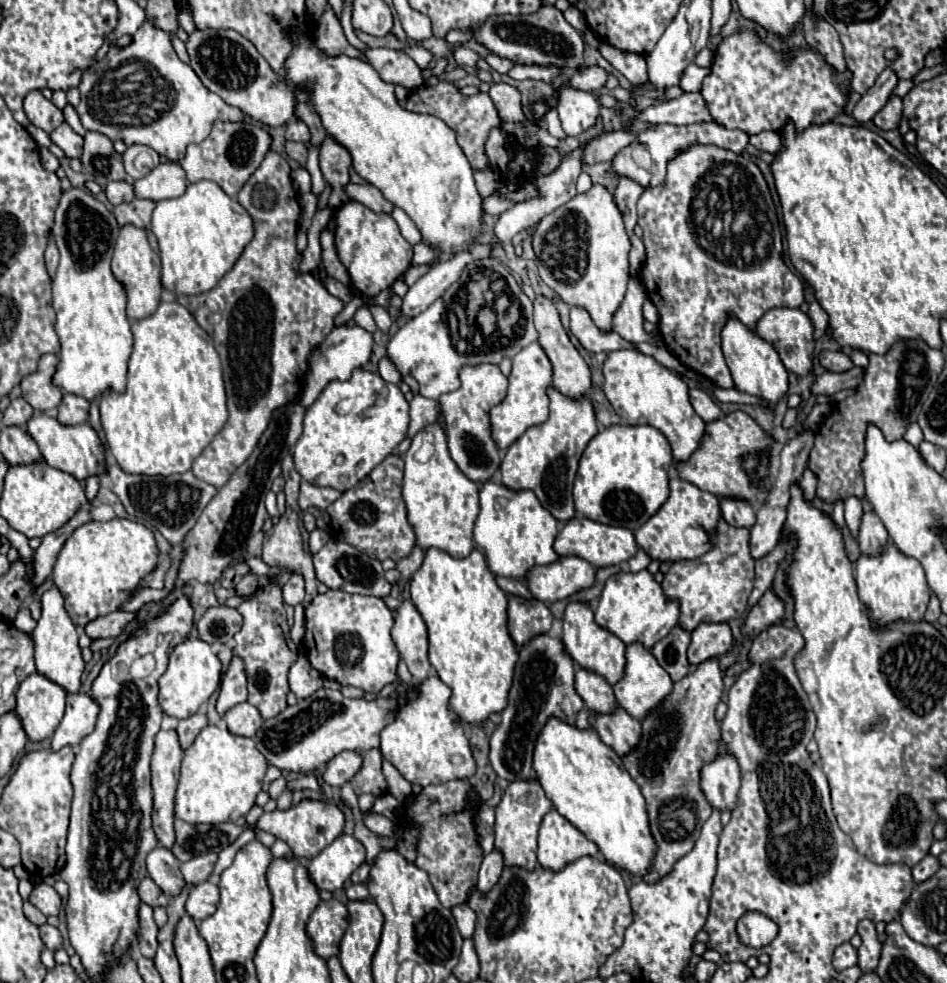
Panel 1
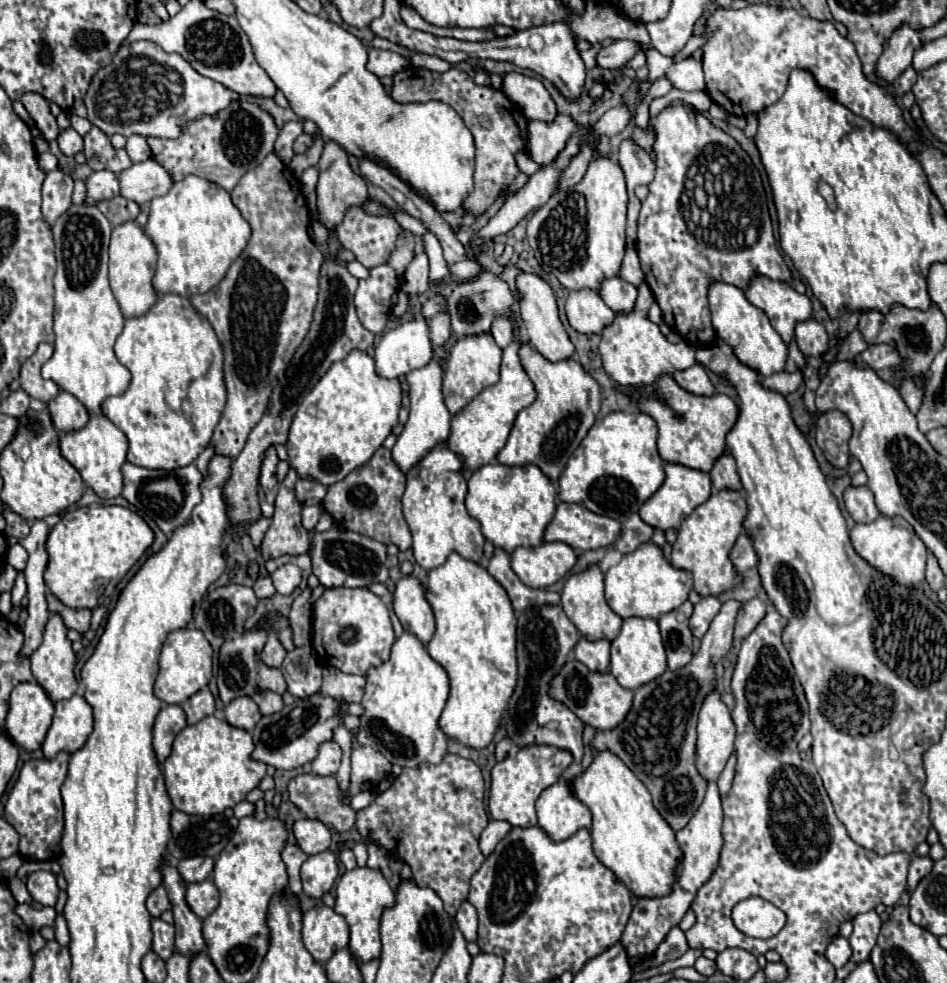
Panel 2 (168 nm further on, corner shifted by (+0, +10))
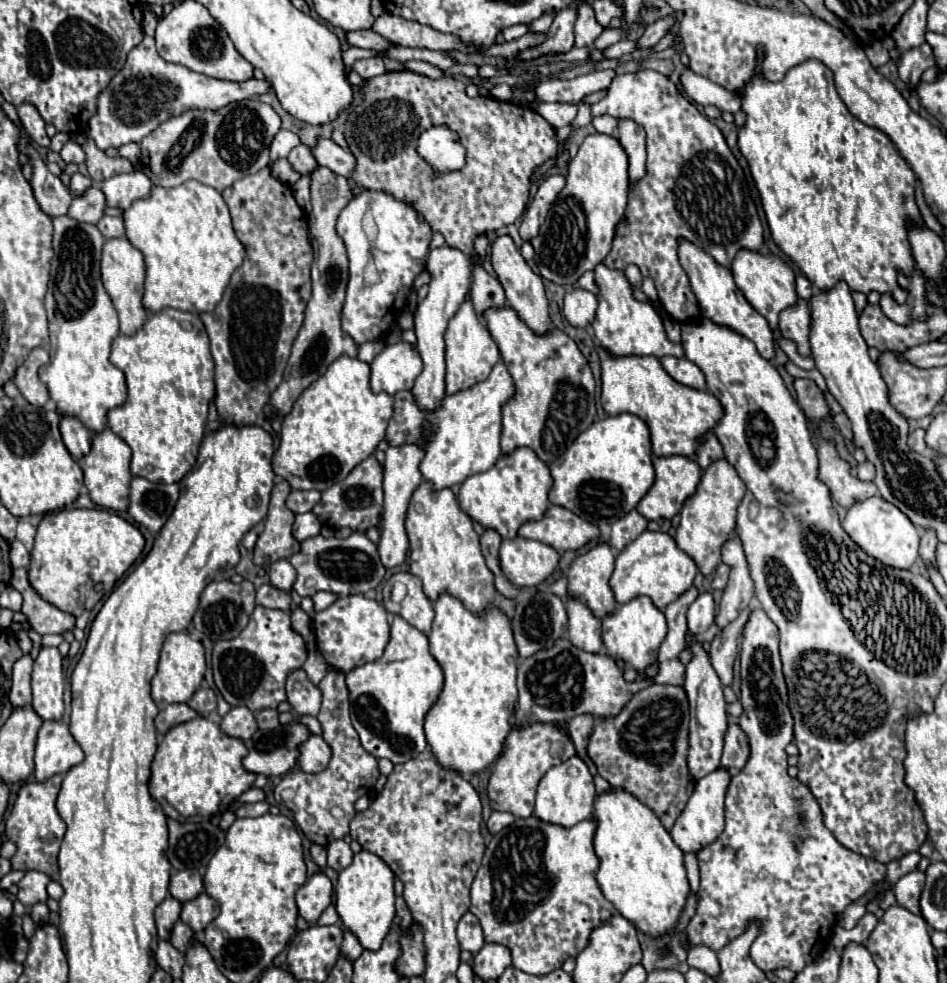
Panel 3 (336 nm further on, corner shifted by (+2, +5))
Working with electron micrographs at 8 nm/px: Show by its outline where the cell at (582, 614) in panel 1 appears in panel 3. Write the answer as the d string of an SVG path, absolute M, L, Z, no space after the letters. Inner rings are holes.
M600 542L594 548L590 548L586 554L580 554L568 568L568 594L586 602L588 608L598 618L604 618L606 614L610 614L616 608L616 598L608 584L612 572L614 572L614 554L612 554L608 542Z

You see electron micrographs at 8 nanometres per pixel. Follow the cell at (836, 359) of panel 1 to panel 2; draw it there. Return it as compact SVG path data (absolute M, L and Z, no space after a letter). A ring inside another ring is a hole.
M808 319L796 325L796 341L798 341L800 351L810 357L822 355L828 349L828 333L814 319Z

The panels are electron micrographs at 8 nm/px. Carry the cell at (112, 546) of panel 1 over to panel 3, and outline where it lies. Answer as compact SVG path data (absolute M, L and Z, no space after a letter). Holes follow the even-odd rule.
M64 508L40 520L30 554L28 580L46 602L62 612L80 616L114 588L122 574L142 554L142 548L144 536L140 530L124 518L110 514L110 510Z

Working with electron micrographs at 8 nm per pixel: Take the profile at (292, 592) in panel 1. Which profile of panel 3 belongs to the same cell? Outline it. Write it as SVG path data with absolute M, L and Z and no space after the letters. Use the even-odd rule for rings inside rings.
M276 560L270 564L268 576L272 586L280 590L292 590L292 582L296 580L296 570L292 570L292 564L288 560Z

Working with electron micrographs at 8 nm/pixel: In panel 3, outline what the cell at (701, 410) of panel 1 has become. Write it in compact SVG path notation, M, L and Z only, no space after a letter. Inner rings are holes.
M672 356L660 358L660 362L662 362L664 370L666 370L676 382L686 384L686 386L696 388L696 390L706 390L704 374L702 374L702 370L700 370L694 362L686 360L686 358L672 358Z

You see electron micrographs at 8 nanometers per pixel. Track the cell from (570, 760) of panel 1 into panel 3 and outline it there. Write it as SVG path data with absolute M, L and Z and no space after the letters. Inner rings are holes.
M624 790L600 794L594 802L594 816L598 820L594 848L600 858L596 874L600 890L646 936L660 938L670 934L678 926L690 894L682 850L674 844L656 814Z

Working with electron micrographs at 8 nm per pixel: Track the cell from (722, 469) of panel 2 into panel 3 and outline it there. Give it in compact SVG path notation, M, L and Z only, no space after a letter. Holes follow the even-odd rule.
M706 432L698 444L698 450L696 450L696 462L700 464L702 470L706 470L714 460L722 458L724 452L722 452L722 444L718 442L718 438L714 436L714 432Z

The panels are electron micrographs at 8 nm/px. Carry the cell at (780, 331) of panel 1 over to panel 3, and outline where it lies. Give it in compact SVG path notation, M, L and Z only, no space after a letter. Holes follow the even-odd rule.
M738 250L736 258L732 260L730 270L732 270L736 286L742 290L742 294L752 304L752 308L768 320L772 330L778 330L778 314L798 300L798 294L794 290L792 268L774 254L764 254L764 252L754 252L754 250Z

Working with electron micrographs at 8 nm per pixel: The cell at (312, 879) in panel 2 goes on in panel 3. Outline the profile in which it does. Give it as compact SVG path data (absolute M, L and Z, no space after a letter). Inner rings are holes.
M318 872L312 878L308 878L306 884L296 892L298 914L310 924L314 924L330 904L332 904L332 882L324 872Z

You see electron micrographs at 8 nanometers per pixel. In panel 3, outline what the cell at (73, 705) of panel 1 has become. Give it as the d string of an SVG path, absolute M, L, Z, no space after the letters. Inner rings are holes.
M44 722L36 738L36 770L38 782L46 782L54 774L66 774L72 766L84 760L82 748L74 742L64 722Z

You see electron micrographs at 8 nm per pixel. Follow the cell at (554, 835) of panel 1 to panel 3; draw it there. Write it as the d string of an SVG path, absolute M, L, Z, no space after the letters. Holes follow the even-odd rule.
M572 756L566 762L550 768L542 776L538 790L536 790L534 814L544 822L552 822L552 824L560 824L560 826L570 828L570 826L592 816L594 798L596 798L596 788L594 788L594 778L592 778L588 766L582 762L582 758Z

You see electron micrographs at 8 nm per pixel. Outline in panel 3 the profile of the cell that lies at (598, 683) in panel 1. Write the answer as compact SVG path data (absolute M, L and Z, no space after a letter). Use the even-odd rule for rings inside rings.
M566 596L566 612L568 612L568 632L566 636L572 640L576 648L582 648L586 652L600 652L600 630L602 622L588 610L588 606L574 598Z

